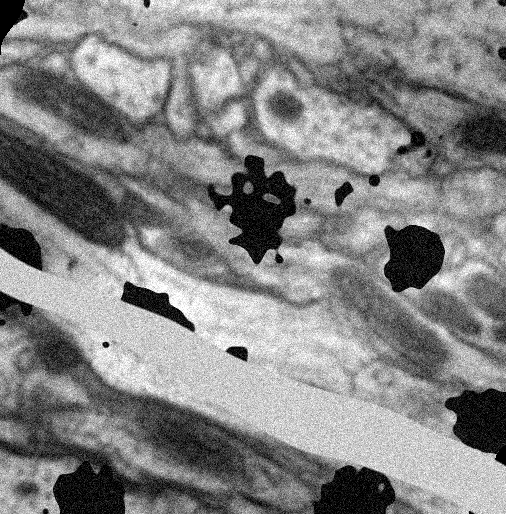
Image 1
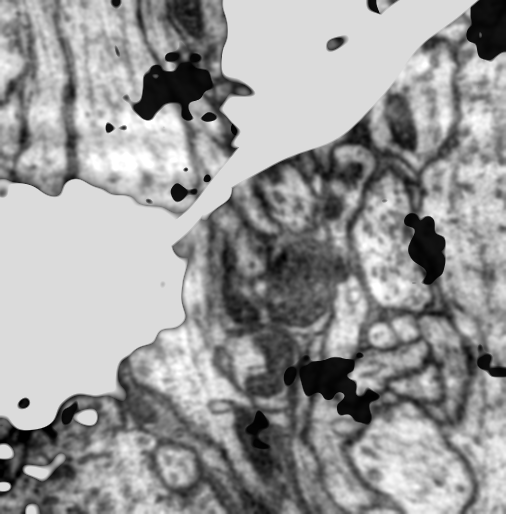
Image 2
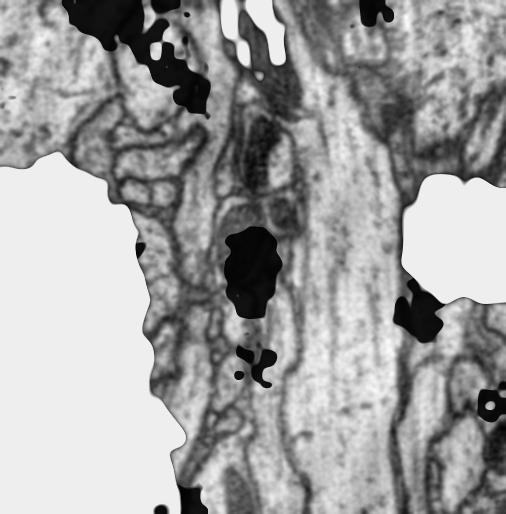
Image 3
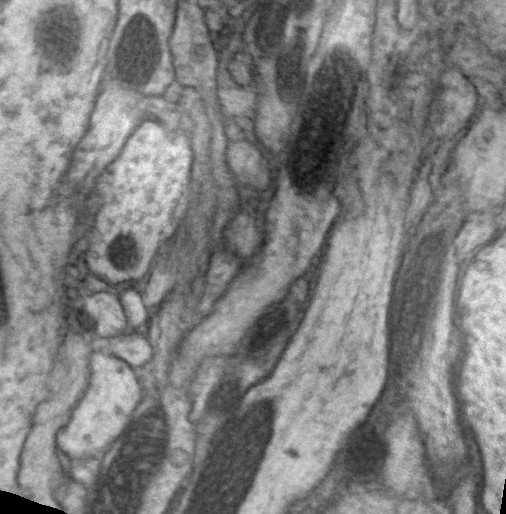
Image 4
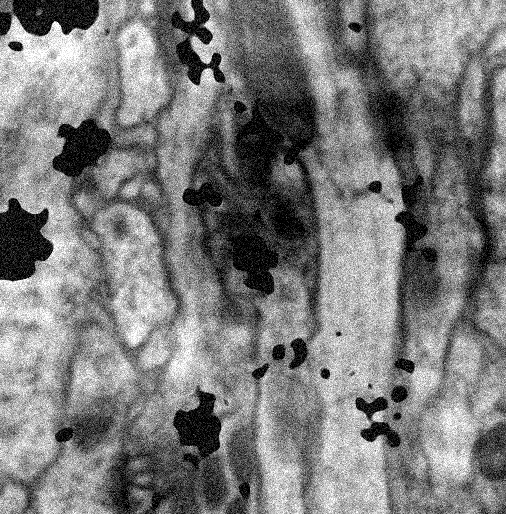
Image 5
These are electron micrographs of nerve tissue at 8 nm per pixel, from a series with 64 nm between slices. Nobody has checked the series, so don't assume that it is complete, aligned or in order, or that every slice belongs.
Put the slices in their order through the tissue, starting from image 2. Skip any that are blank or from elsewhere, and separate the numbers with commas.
2, 3, 5, 1, 4

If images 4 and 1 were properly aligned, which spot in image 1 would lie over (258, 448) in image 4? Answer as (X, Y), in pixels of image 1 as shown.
(80, 226)

